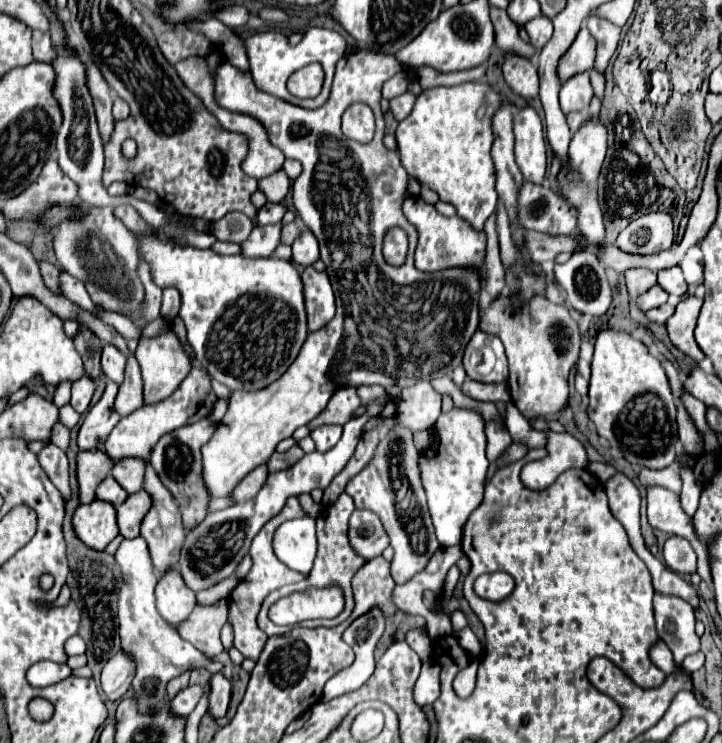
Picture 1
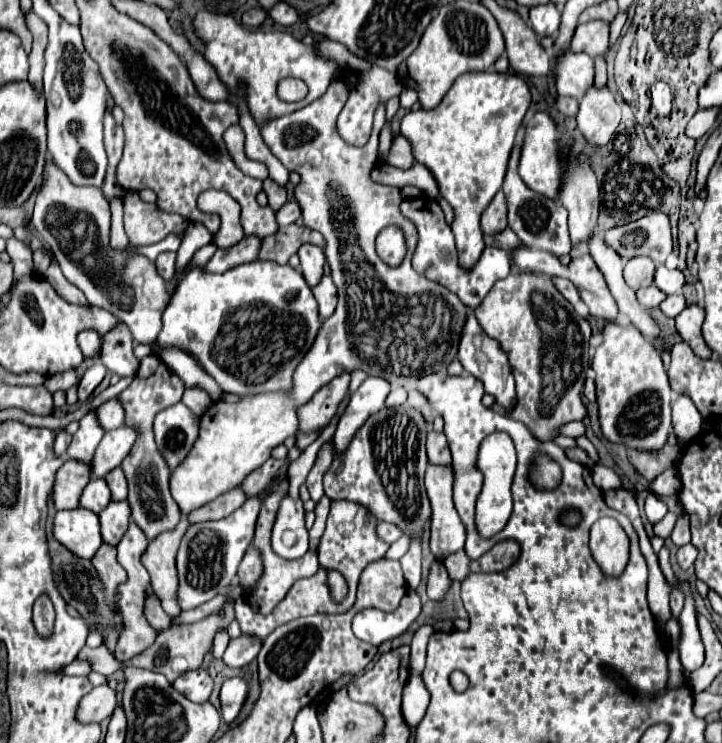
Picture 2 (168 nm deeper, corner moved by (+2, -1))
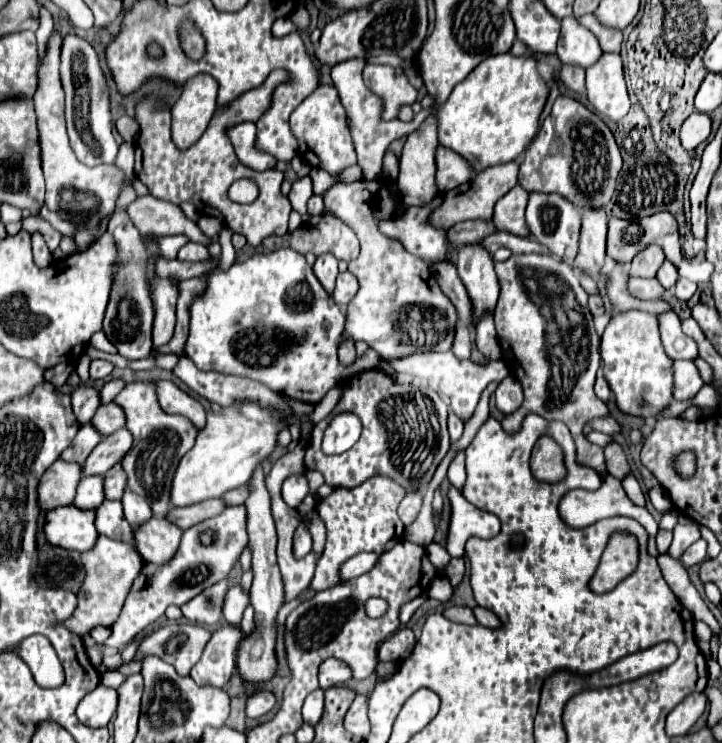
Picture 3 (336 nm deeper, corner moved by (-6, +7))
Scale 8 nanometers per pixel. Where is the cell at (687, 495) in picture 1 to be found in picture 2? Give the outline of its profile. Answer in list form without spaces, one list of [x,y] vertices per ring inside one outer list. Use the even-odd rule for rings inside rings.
[[[682,514],[682,516],[676,520],[676,526],[674,526],[670,538],[672,538],[672,542],[674,542],[676,546],[684,546],[684,544],[690,542],[690,526],[688,526],[688,516],[686,516],[686,514]]]

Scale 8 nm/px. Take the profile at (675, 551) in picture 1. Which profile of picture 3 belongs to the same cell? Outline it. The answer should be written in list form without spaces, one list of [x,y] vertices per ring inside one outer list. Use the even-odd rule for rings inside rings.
[[[698,540],[694,542],[682,556],[682,564],[688,568],[688,566],[694,566],[694,564],[700,564],[706,560],[706,540]]]

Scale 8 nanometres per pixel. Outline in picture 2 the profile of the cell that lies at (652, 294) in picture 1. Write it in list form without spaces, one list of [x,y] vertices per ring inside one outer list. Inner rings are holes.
[[[648,286],[648,288],[642,288],[642,290],[636,290],[636,298],[644,308],[652,310],[652,308],[660,306],[660,302],[666,298],[666,294],[656,286]]]

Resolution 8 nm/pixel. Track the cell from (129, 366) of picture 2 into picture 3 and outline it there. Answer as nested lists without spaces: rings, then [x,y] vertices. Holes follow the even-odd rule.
[[[130,142],[120,144],[120,152],[116,158],[116,166],[124,172],[124,184],[120,190],[120,196],[116,200],[116,210],[108,222],[108,232],[116,238],[120,246],[120,258],[124,260],[124,266],[118,272],[118,280],[114,284],[114,292],[110,294],[110,304],[106,308],[104,316],[104,334],[108,340],[118,348],[118,354],[124,356],[126,360],[140,360],[150,354],[152,348],[152,318],[154,318],[154,308],[150,308],[150,292],[146,286],[146,278],[152,274],[150,268],[146,268],[146,250],[140,242],[140,232],[134,228],[130,216],[126,214],[126,204],[132,204],[136,200],[136,190],[132,188],[134,180],[134,146]]]

